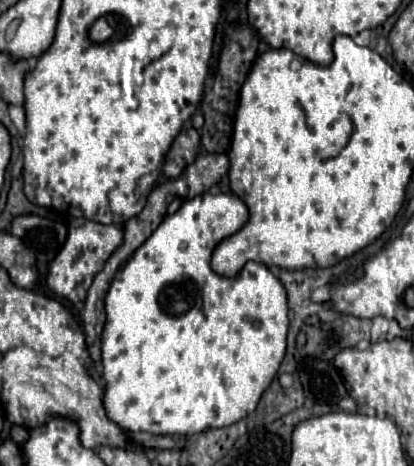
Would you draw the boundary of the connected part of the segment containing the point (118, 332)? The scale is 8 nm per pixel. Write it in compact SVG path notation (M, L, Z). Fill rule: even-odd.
M202 193L202 195L194 197L192 201L186 201L174 215L168 215L164 219L164 223L160 223L160 227L150 235L150 239L142 247L138 247L134 251L132 259L128 259L128 263L116 273L116 279L112 281L112 287L108 289L108 295L106 295L106 327L102 333L102 363L104 363L102 377L106 381L106 395L104 395L106 413L122 429L132 431L132 433L156 431L156 435L194 435L194 433L202 433L208 429L226 427L226 425L232 425L232 423L244 419L248 413L254 413L262 393L270 387L270 383L272 383L272 379L274 379L274 375L284 359L284 353L286 353L286 335L288 335L288 325L290 325L286 289L284 289L282 281L276 279L270 273L270 269L262 263L248 263L240 271L240 275L234 279L216 275L210 266L214 247L220 241L224 241L226 237L238 233L246 225L246 221L248 221L248 207L244 205L242 199L238 199L234 195L226 195L226 193L218 193L218 195ZM190 279L194 279L200 289L196 285L192 285ZM202 303L204 303L204 313L200 311L200 315L188 315L188 319L184 319L184 311L188 311L186 305L188 307L198 305L202 309Z

